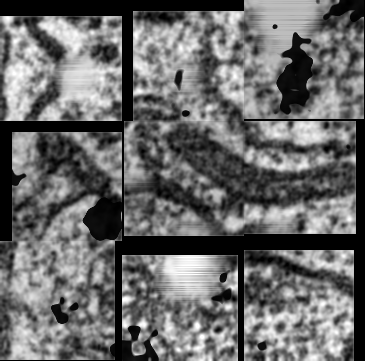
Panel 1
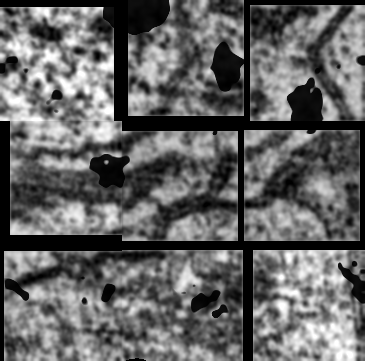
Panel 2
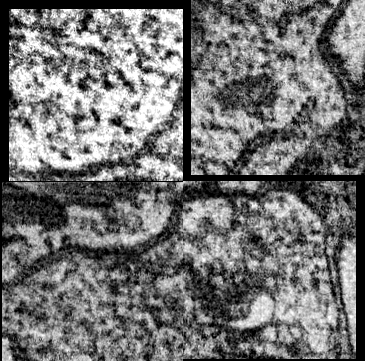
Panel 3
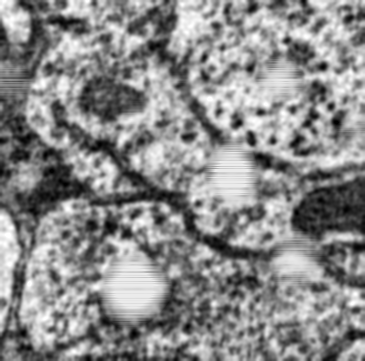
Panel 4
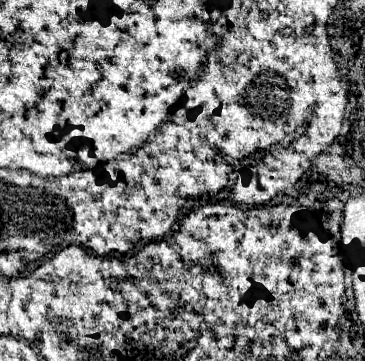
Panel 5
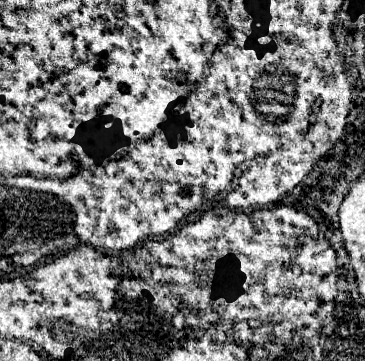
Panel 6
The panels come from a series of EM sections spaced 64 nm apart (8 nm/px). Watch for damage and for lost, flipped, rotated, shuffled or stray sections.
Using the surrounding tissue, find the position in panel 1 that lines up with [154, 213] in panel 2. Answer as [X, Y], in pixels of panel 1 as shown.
[206, 198]

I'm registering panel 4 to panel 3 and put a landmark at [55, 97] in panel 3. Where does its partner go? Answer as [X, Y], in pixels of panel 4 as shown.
[317, 89]

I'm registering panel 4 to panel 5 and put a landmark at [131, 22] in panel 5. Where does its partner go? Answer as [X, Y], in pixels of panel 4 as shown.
[233, 22]

